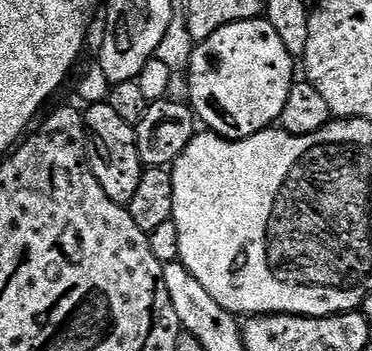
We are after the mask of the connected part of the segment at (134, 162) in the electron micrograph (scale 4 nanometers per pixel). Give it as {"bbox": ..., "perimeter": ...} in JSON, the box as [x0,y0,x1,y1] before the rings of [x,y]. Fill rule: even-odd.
{"bbox":[85,101,143,205],"perimeter":[[[109,101],[104,103],[92,103],[85,108],[86,138],[88,140],[88,162],[90,172],[100,181],[100,189],[108,193],[112,201],[129,205],[137,186],[140,185],[140,177],[143,173],[136,130],[128,121],[123,121],[112,110]]]}

